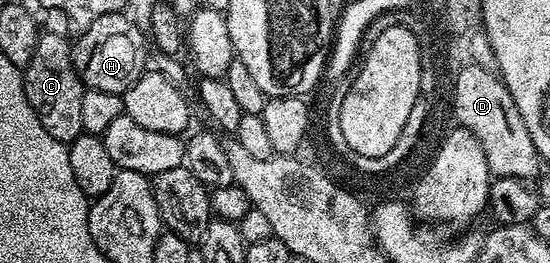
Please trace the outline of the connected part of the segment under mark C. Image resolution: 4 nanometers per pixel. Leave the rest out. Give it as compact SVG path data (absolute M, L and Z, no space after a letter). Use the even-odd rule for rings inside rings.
M41 33L34 56L30 56L30 64L22 70L24 91L26 100L30 100L30 108L34 108L38 120L42 120L42 128L46 128L54 140L65 144L84 133L82 96L86 87L72 63L72 47L73 43L65 35Z

